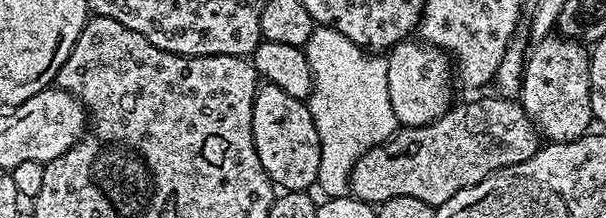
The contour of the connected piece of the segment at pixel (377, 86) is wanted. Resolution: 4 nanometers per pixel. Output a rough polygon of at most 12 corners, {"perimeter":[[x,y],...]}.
{"perimeter":[[316,26],[303,50],[321,165],[342,197],[398,132],[388,63]]}

